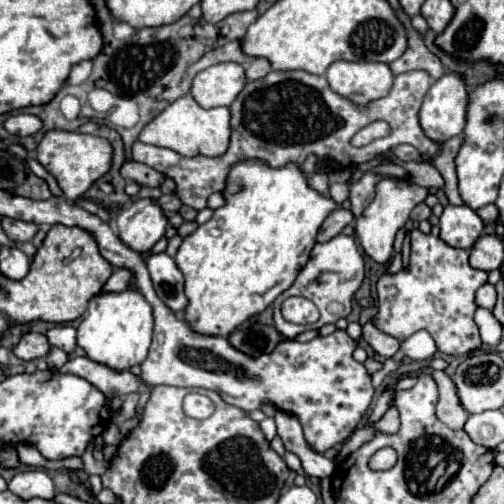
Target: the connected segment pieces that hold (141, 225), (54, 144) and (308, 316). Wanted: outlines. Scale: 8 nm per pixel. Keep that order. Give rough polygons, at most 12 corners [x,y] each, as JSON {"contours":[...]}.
{"contours":[[[137,199],[115,219],[119,239],[149,251],[169,219],[157,199]],[[47,131],[37,161],[77,201],[111,169],[107,139]],[[289,297],[283,317],[291,323],[313,323],[317,307],[305,297]]]}

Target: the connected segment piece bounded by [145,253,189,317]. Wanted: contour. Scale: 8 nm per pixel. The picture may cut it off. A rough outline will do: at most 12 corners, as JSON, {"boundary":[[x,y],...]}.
{"boundary":[[167,253],[149,255],[157,297],[177,317],[189,301],[185,277]]}

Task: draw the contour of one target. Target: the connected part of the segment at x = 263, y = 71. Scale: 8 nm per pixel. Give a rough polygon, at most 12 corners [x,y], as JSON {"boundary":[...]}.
{"boundary":[[263,57],[247,67],[247,79],[265,77],[271,71]]}

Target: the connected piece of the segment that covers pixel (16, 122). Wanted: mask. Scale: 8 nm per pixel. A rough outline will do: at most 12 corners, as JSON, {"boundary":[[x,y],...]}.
{"boundary":[[11,115],[3,127],[27,137],[41,129],[35,115]]}

